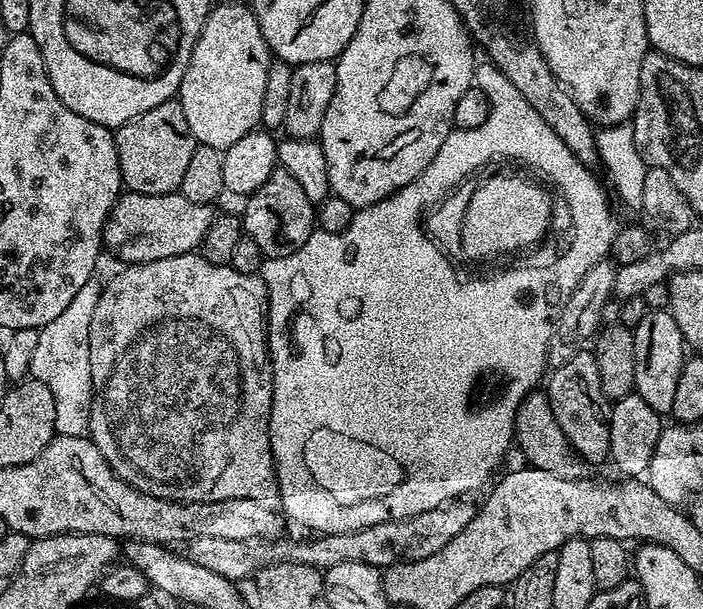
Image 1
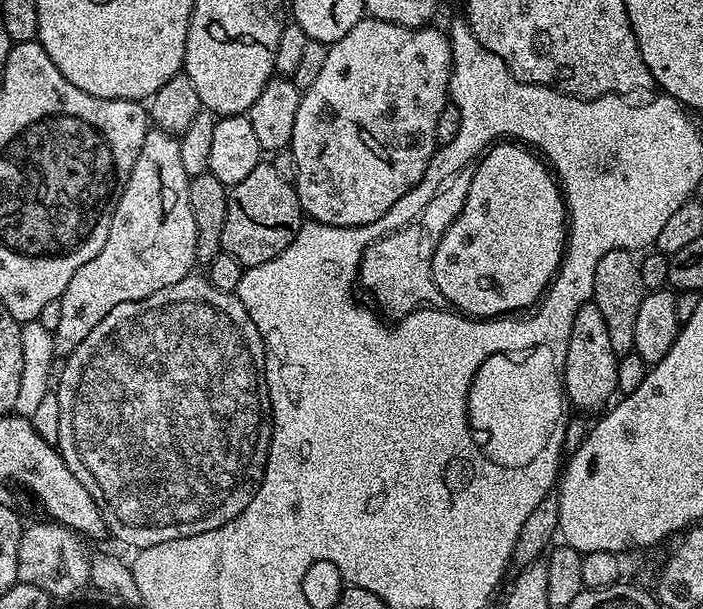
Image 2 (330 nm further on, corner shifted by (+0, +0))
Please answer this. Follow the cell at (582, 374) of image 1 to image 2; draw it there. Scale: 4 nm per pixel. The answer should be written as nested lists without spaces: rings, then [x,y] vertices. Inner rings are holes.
[[[594,302],[584,304],[578,314],[574,314],[570,342],[562,357],[562,379],[567,403],[571,407],[573,404],[576,410],[584,414],[589,414],[588,412],[594,411],[595,408],[603,409],[618,392],[617,359],[618,353],[614,346],[610,346],[610,333],[606,330],[606,321],[602,319],[602,310],[598,310]]]

